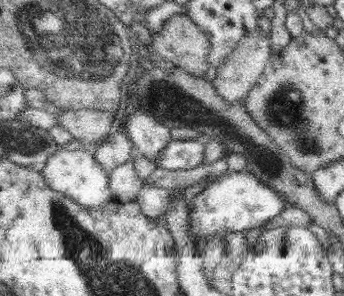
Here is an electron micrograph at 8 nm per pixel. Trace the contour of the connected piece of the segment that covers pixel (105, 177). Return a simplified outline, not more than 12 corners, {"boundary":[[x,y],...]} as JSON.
{"boundary":[[62,147],[41,172],[87,208],[111,201],[110,174],[85,147]]}

